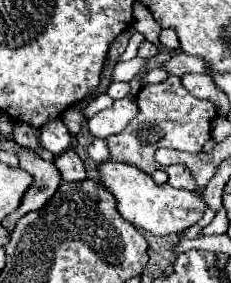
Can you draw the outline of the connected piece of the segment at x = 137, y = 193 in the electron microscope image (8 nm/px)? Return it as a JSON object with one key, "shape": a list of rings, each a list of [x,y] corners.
{"shape":[[[114,160],[100,164],[100,178],[106,184],[106,188],[114,194],[118,202],[118,212],[124,216],[124,220],[156,236],[182,234],[186,228],[194,226],[202,218],[206,208],[204,200],[196,192],[178,190],[178,188],[172,188],[170,184],[156,184],[148,174],[140,172],[138,168],[132,168],[128,164],[120,164]]]}

